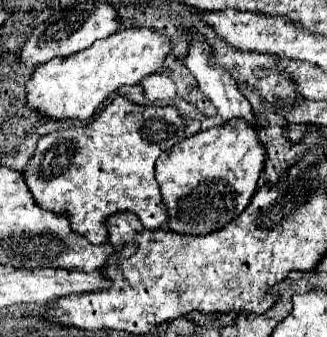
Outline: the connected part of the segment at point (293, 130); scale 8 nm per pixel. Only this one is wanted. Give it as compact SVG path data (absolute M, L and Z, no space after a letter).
M290 124L286 130L284 130L286 138L292 142L292 144L298 144L302 142L302 138L308 134L308 126L306 124Z

